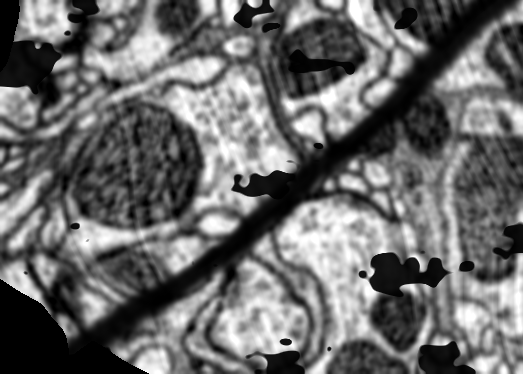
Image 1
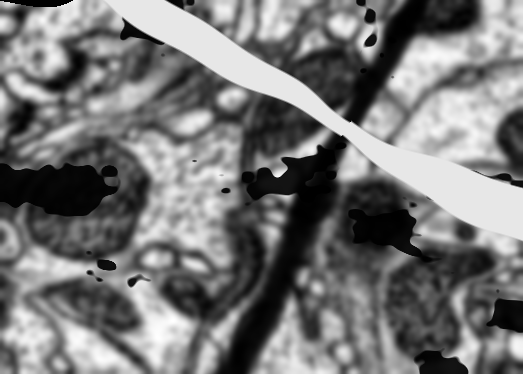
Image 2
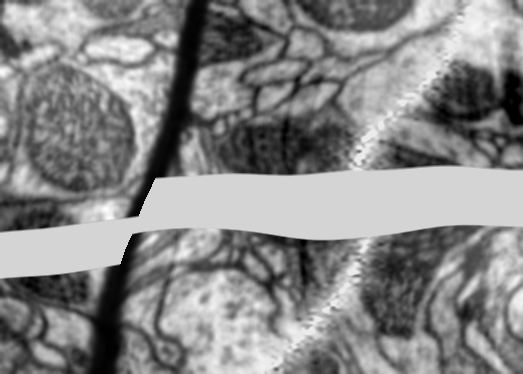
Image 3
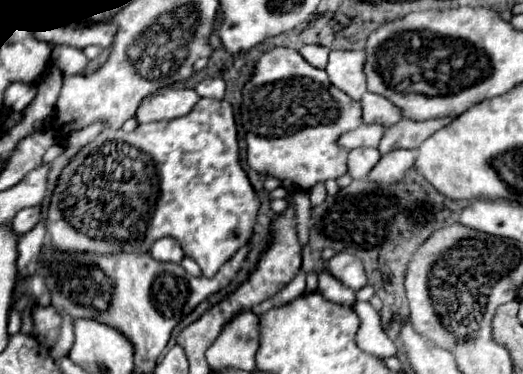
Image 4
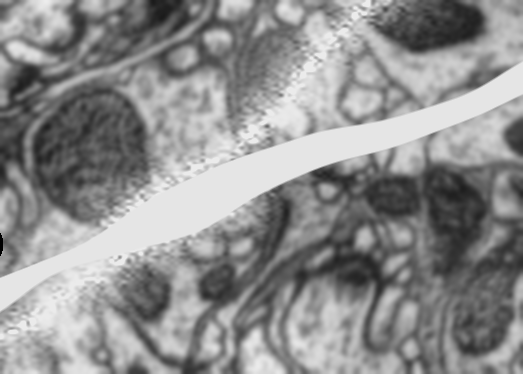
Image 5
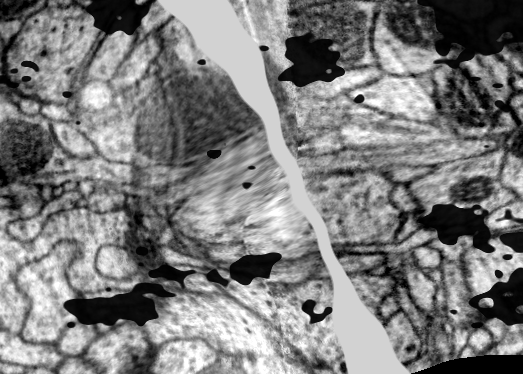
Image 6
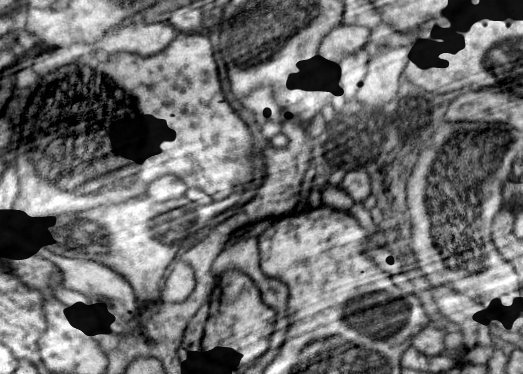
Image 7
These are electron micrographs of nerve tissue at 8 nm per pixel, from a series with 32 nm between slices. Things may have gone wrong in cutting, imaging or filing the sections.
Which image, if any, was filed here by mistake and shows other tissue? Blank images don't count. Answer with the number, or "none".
6

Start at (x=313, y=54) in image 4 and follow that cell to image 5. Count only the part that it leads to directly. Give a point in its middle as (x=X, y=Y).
(x=289, y=11)

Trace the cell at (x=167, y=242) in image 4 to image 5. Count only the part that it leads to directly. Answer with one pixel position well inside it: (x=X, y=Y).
(x=213, y=245)

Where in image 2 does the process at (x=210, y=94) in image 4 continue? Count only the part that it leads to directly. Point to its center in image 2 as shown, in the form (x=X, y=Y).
(x=234, y=99)

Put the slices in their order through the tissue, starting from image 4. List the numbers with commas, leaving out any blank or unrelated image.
4, 3, 7, 1, 2, 5

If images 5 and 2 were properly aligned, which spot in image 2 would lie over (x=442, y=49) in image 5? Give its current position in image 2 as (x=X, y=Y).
(x=420, y=33)

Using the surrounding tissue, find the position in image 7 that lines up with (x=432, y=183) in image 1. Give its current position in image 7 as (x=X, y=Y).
(x=408, y=181)

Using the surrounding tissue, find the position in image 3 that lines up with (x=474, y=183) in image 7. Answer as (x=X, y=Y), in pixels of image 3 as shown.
(x=434, y=249)

